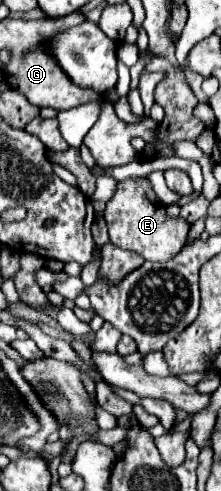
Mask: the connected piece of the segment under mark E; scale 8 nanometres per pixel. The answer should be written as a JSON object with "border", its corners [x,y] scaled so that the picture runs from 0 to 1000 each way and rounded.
{"border":[[[579,363],[534,371],[534,395],[489,407],[471,448],[489,456],[507,497],[633,513],[688,534],[751,534],[787,525],[833,505],[860,468],[860,456],[833,444],[778,444],[751,436],[751,415],[706,403],[670,363]]]}

